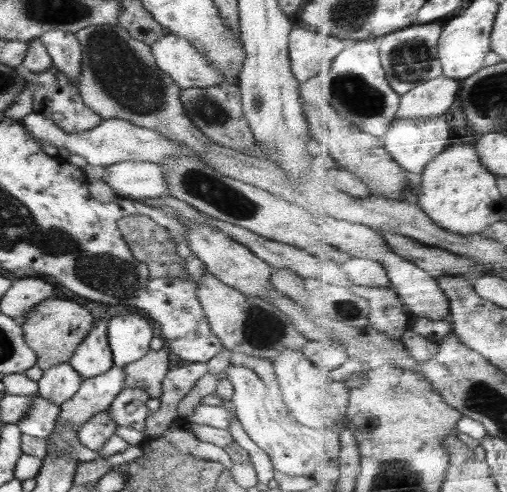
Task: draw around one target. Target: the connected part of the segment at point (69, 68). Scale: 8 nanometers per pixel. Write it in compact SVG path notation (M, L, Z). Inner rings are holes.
M47 30L34 39L38 39L46 47L52 59L52 67L61 70L69 80L76 80L77 86L83 47L75 33L67 30Z

